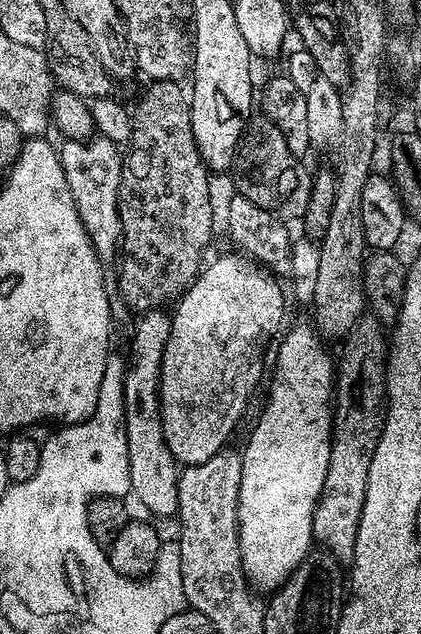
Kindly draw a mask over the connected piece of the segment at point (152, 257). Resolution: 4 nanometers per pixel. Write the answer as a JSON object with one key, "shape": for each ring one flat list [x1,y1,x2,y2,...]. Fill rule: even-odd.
{"shape":[[155,81,150,86,144,93,143,100,133,107,133,133,123,165,123,184,119,187,121,246,117,252,120,271,117,291,123,296,128,308,135,313,166,308,167,302,170,304,182,296,204,266,203,254,211,243,211,230,215,227,215,211,211,208,211,183,207,180,209,168,203,162,197,141,193,137,188,96,175,81]]}

